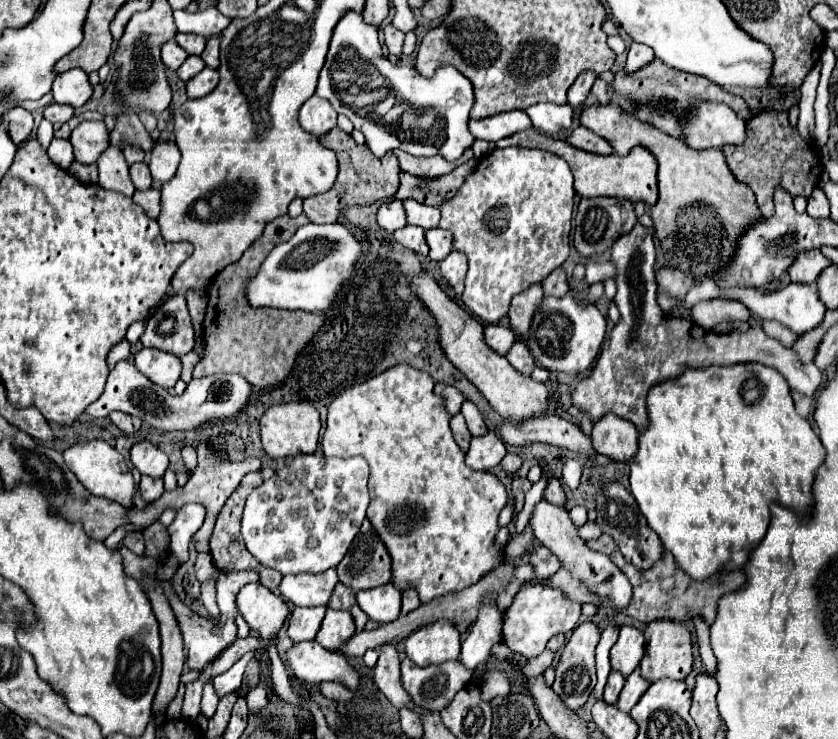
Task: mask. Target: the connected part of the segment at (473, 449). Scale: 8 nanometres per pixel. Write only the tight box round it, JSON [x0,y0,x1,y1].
[466,432,506,470]

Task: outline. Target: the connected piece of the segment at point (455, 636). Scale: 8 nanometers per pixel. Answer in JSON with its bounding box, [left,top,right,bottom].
[406,618,460,664]

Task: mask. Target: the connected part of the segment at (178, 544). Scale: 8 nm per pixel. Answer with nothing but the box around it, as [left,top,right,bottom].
[168,504,206,564]

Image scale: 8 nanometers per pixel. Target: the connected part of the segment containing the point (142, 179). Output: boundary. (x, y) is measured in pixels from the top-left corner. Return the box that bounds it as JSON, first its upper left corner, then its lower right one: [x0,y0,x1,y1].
[130,162,152,190]

